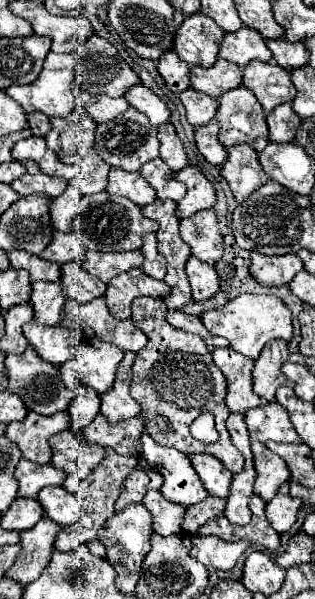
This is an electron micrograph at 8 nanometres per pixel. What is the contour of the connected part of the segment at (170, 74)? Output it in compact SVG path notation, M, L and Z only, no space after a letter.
M173 50L161 54L161 58L157 60L157 72L173 94L181 94L183 90L191 88L189 66L183 60L179 60L179 56Z

